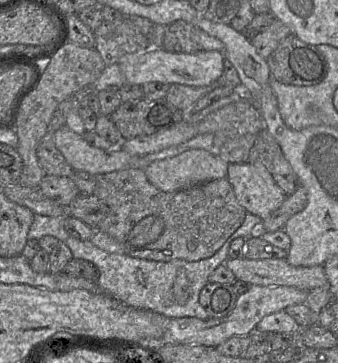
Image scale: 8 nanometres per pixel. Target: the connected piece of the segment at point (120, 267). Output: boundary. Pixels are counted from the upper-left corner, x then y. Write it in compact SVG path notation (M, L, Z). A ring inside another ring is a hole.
M246 212L241 226L213 256L194 262L182 259L167 262L144 260L125 253L109 253L94 246L90 240L81 241L69 236L63 226L62 218L40 214L34 214L27 239L39 240L44 236L53 236L59 241L65 242L73 258L87 260L98 269L97 286L99 290L128 306L149 310L167 318L195 317L207 320L210 317L198 300L200 291L209 282L209 275L228 259L228 250L232 241L239 237L249 237L252 230L256 231L262 222L260 217Z

